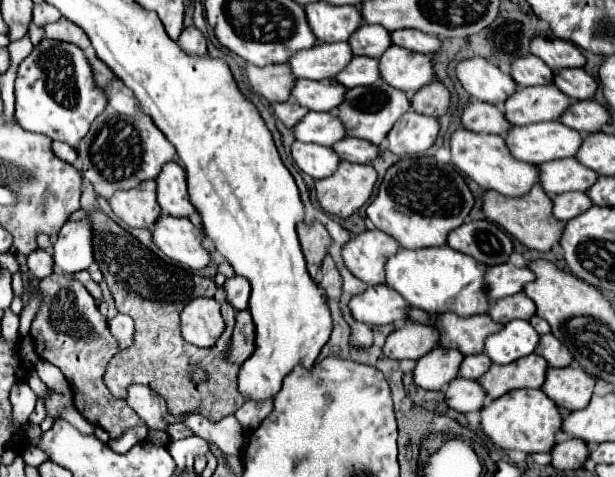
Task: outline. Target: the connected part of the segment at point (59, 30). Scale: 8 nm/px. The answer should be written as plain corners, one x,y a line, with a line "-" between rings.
59,18
53,24
47,24
45,26
45,38
71,42
71,44
77,44
79,48
83,48
83,50
91,44
91,40
85,36
85,32
79,26
69,22
69,20
65,20
65,18

